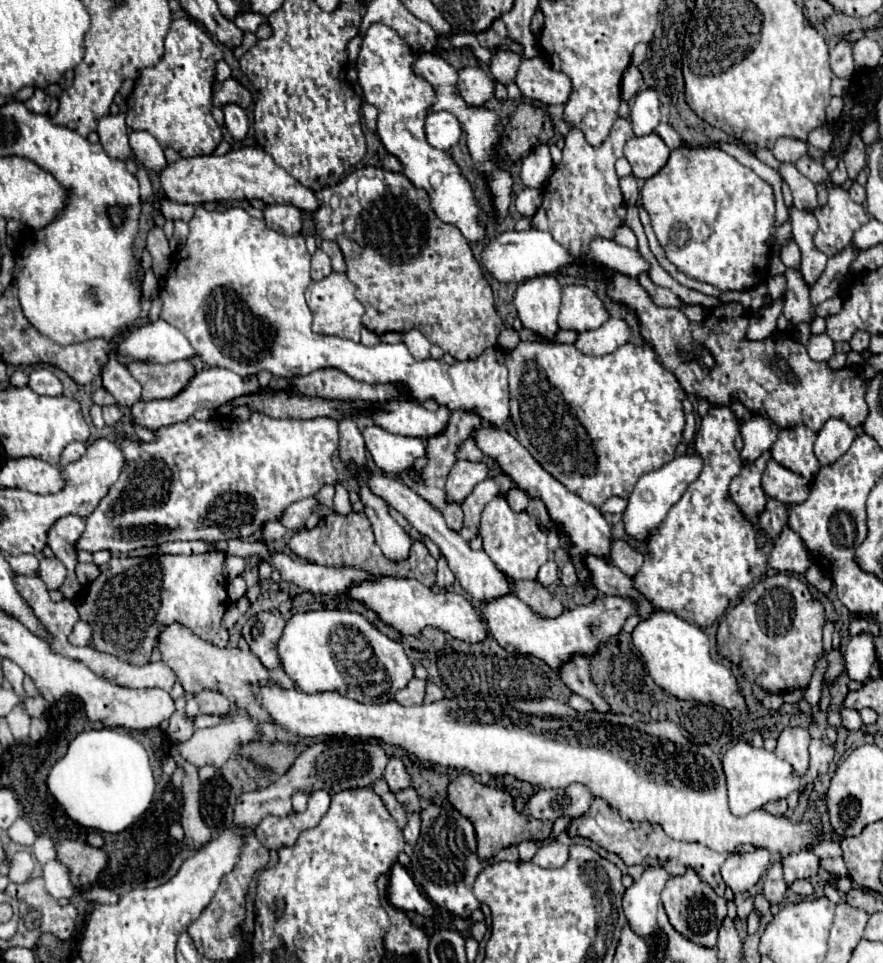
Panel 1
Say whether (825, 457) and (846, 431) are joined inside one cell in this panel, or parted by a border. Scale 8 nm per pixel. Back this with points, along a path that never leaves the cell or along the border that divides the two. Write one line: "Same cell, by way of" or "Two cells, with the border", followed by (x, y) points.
Same cell, by way of (838, 431)

